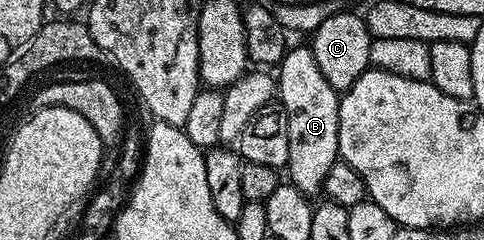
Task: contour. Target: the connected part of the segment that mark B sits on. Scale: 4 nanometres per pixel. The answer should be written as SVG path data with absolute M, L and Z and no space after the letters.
M308 45L286 49L275 77L279 104L287 112L288 181L305 194L320 195L331 164L339 161L339 91L327 84Z

